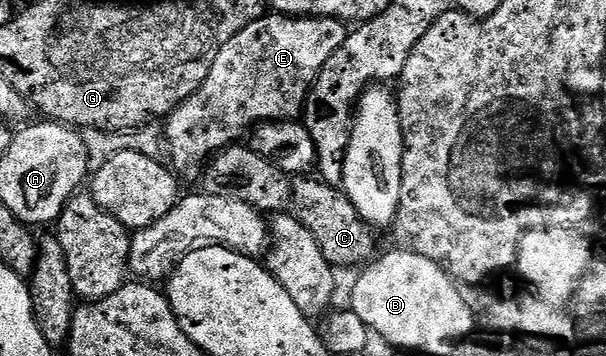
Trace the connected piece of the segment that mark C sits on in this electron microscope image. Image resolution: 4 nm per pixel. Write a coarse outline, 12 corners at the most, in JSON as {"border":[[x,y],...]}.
{"border":[[291,177],[291,211],[333,266],[377,255],[343,187]]}

